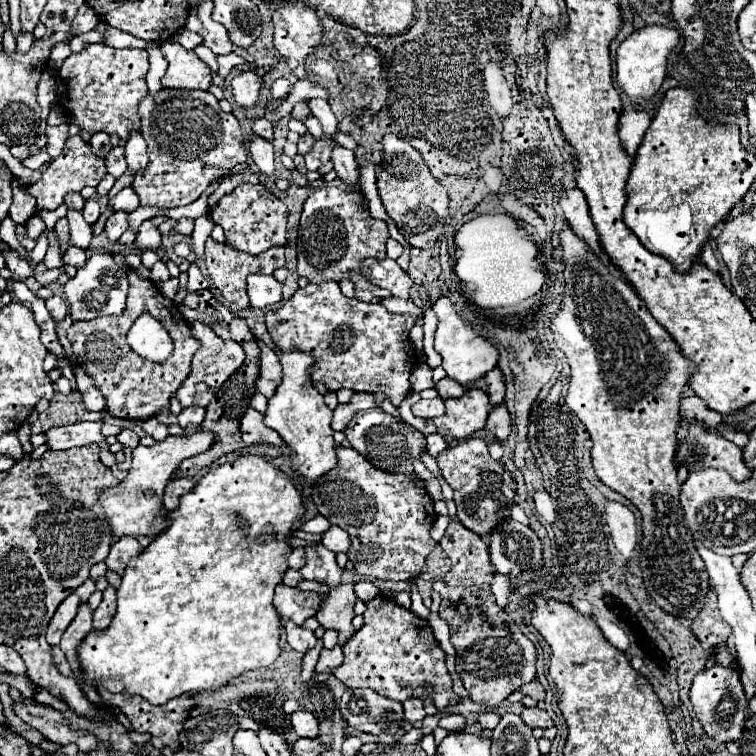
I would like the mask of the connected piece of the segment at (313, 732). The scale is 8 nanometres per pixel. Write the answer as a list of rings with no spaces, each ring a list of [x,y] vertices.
[[[297,710],[297,712],[291,714],[291,722],[297,728],[301,726],[299,730],[301,730],[303,738],[317,738],[319,730],[317,730],[317,718],[315,718],[313,712],[309,712],[309,710]]]

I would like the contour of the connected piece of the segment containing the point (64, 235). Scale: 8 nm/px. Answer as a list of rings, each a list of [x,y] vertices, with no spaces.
[[[57,222],[55,224],[55,230],[53,230],[55,234],[57,234],[57,242],[59,242],[59,250],[67,250],[69,248],[69,226],[67,226],[67,222]]]

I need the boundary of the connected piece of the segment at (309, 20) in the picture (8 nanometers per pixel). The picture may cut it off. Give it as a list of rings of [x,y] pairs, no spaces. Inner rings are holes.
[[[285,2],[273,12],[273,44],[281,56],[293,60],[297,78],[305,78],[305,58],[319,46],[323,26],[313,8],[305,4]]]

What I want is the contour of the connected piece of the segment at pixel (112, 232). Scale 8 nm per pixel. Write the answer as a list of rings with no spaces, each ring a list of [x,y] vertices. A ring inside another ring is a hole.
[[[115,212],[113,216],[107,218],[105,222],[105,236],[111,242],[117,242],[119,236],[127,230],[127,212]]]

